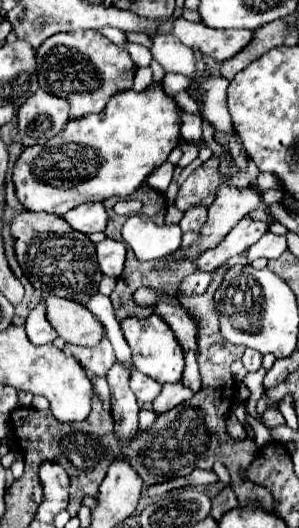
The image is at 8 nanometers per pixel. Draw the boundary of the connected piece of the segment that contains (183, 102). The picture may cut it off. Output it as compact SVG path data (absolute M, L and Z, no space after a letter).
M179 91L177 95L175 95L175 101L183 107L183 109L187 109L189 113L195 113L195 115L199 115L199 109L197 109L197 105L195 105L195 101L187 95L187 91Z

